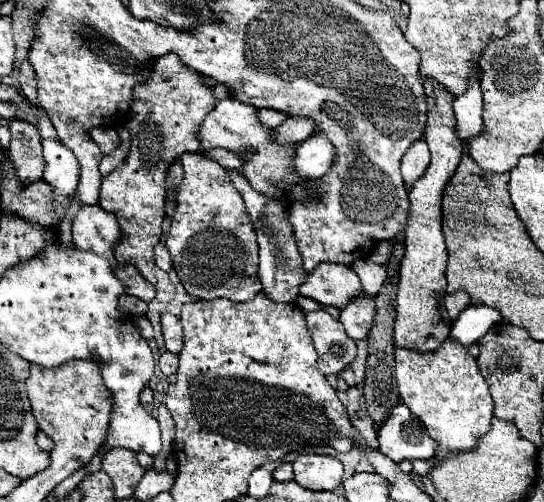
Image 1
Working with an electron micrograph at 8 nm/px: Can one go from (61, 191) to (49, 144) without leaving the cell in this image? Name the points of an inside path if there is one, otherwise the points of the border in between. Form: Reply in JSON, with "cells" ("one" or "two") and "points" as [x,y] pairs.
{"cells":"one","points":[[62,190],[53,161]]}

